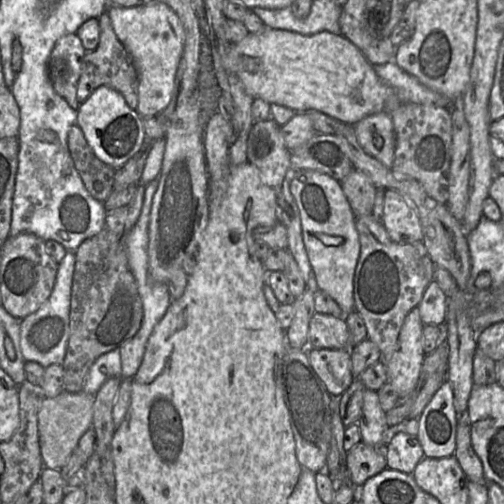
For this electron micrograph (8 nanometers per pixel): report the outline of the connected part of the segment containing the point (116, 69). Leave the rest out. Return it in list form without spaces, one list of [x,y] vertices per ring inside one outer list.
[[[103,13],[98,20],[100,28],[99,43],[94,50],[87,51],[82,59],[77,86],[77,101],[82,104],[96,88],[106,85],[120,92],[127,105],[136,109],[138,105],[138,74],[134,62],[116,36],[108,14]]]

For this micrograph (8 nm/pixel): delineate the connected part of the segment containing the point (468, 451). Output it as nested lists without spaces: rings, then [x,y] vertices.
[[[466,414],[458,415],[456,448],[454,457],[469,481],[486,483],[483,473],[483,465],[475,453],[471,443],[470,426]]]

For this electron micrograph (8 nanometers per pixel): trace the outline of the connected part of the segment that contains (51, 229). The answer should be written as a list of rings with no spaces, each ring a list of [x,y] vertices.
[[[74,29],[54,31],[43,44],[26,38],[22,47],[23,62],[11,92],[19,106],[19,153],[12,203],[10,235],[32,233],[44,241],[55,240],[67,251],[75,252],[87,238],[98,234],[105,225],[103,202],[93,198],[74,166],[68,148],[68,133],[77,122],[77,110],[55,90],[48,75],[50,54],[62,36]]]

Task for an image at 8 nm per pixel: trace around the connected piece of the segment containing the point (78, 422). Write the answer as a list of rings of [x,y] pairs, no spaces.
[[[82,391],[61,392],[52,398],[43,397],[38,410],[38,434],[43,466],[60,470],[72,455],[83,434],[92,427],[94,395]]]

